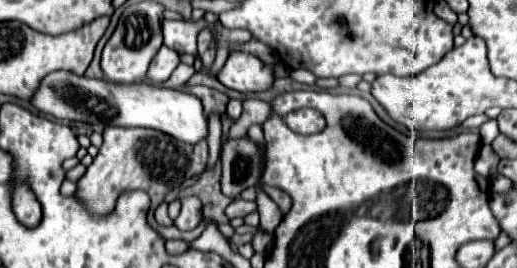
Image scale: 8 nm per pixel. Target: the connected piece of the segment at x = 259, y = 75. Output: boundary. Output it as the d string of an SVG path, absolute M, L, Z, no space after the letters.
M237 51L227 57L227 63L219 71L217 79L225 87L235 89L239 93L259 93L271 89L275 81L273 71L275 71L273 65L265 65L251 53Z

